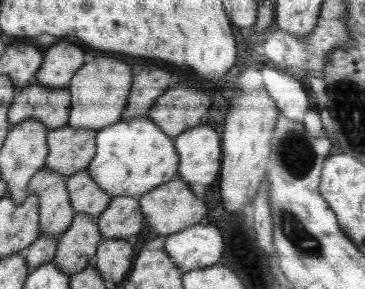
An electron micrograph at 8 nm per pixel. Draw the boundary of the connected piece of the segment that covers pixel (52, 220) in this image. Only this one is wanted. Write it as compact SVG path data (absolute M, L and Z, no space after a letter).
M42 168L30 179L28 193L36 193L40 197L41 234L50 235L50 237L60 237L62 234L65 234L76 218L74 208L70 204L71 200L66 176L52 171L52 169Z

